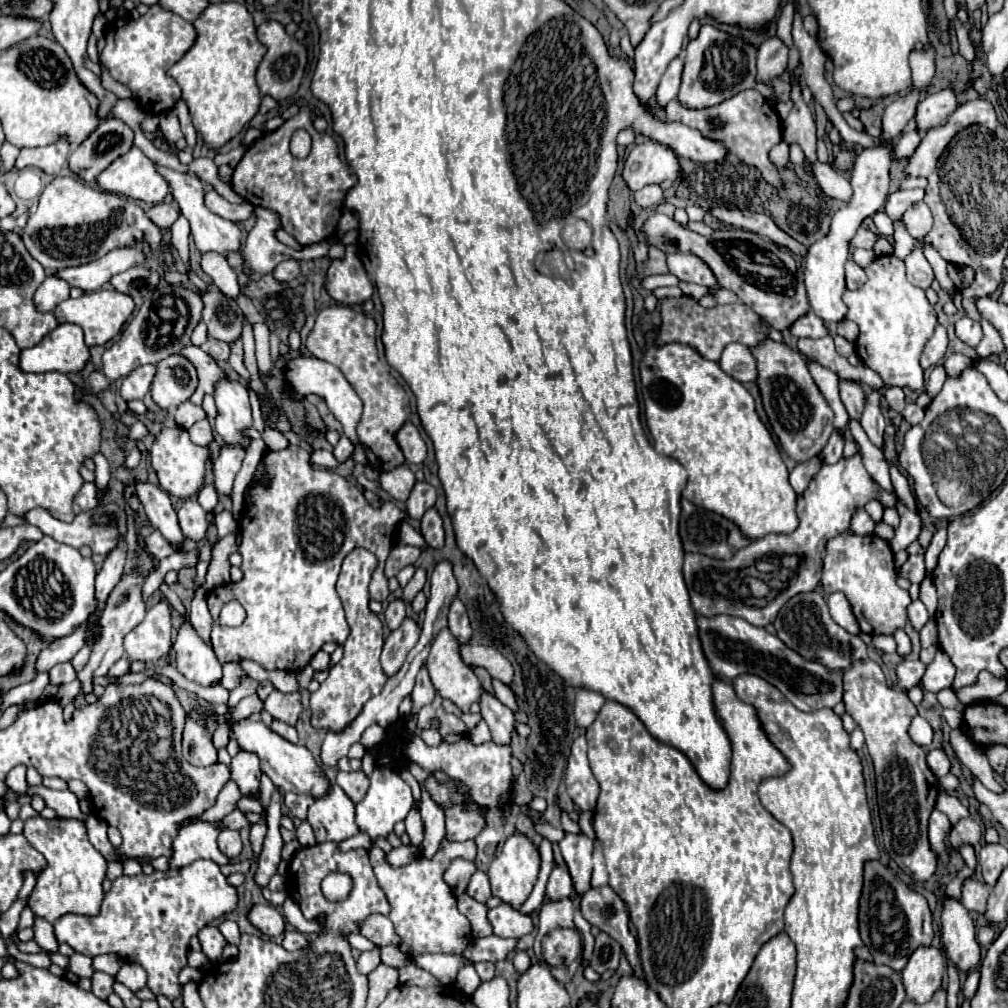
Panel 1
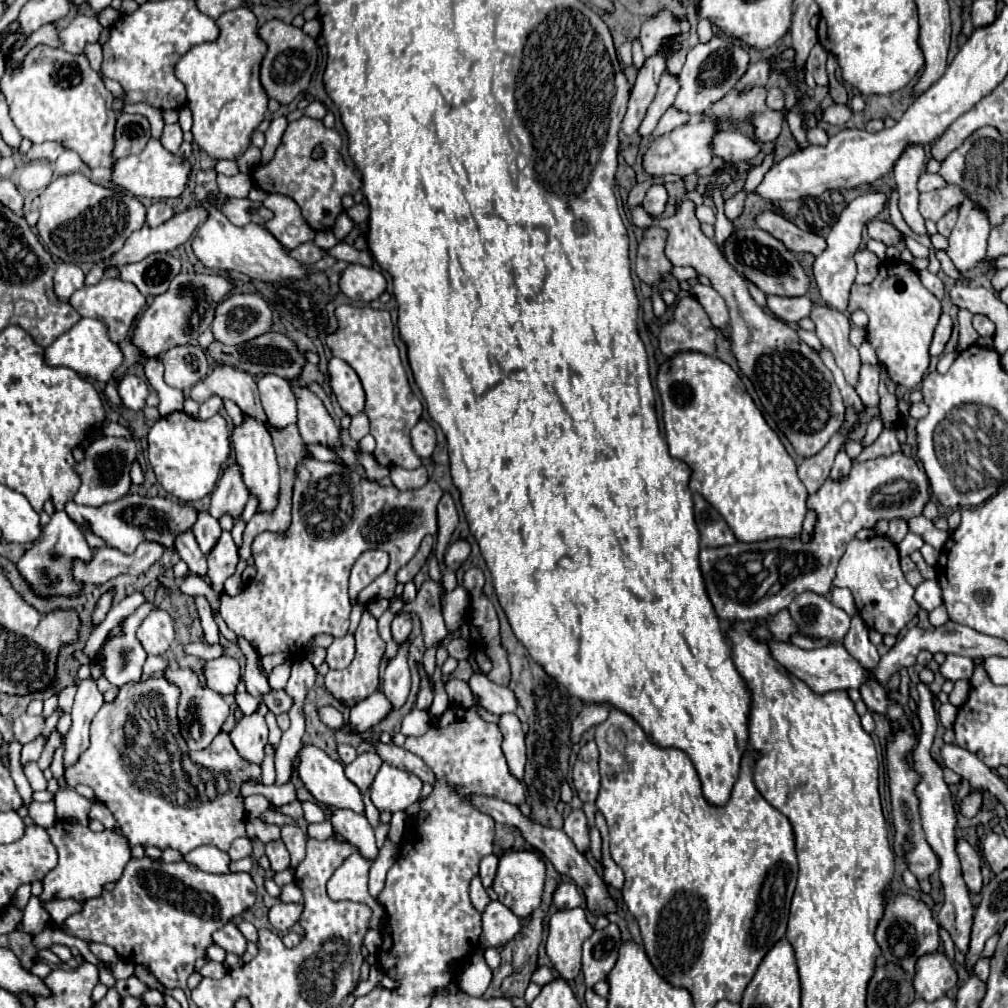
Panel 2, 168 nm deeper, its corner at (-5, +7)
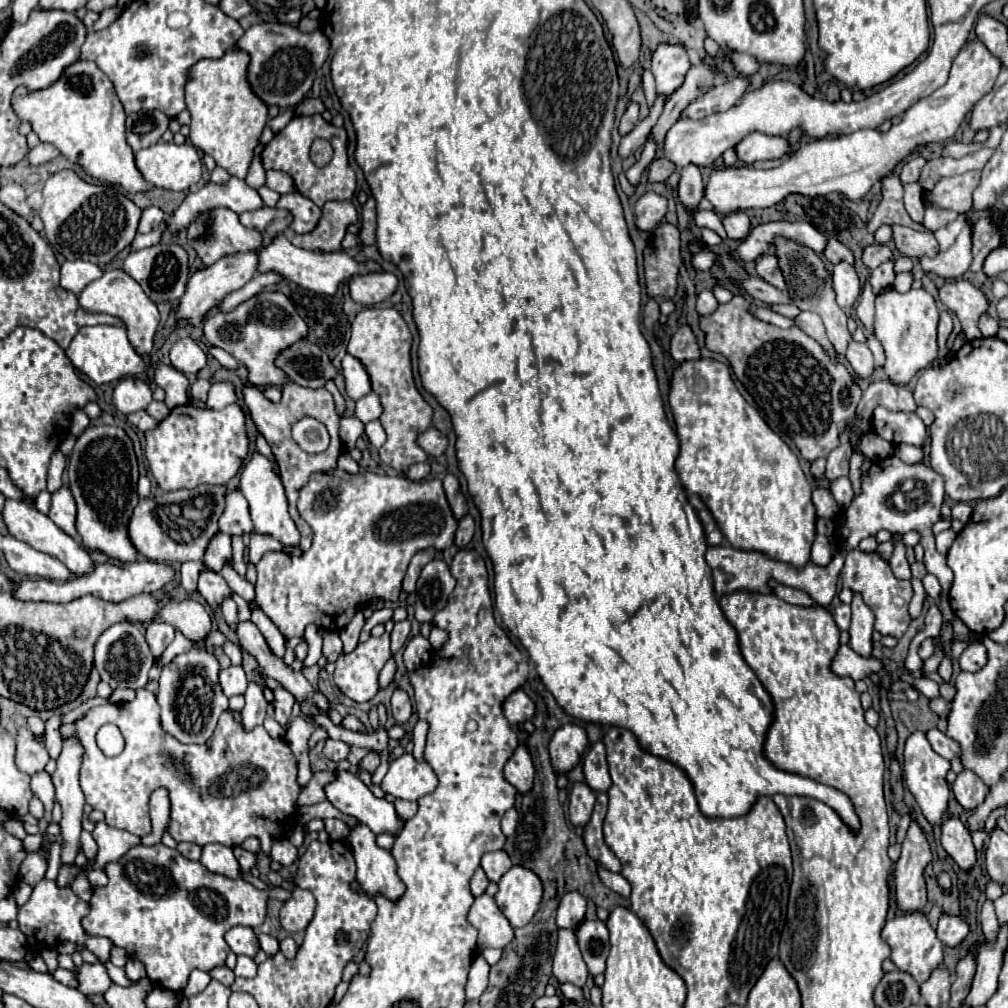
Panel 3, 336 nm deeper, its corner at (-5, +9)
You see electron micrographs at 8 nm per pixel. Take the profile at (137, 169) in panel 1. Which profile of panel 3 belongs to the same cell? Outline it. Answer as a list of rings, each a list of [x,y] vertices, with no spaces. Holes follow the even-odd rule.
[[[155,143],[135,153],[143,179],[159,189],[187,191],[201,179],[201,159],[193,145]]]

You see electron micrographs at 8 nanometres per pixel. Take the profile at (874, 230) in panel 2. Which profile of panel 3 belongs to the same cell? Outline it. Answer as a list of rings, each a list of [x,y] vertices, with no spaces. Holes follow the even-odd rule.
[[[893,225],[893,241],[899,253],[907,257],[933,257],[939,253],[939,243],[935,241],[935,235],[931,231],[919,233],[915,229],[903,227],[903,225]]]

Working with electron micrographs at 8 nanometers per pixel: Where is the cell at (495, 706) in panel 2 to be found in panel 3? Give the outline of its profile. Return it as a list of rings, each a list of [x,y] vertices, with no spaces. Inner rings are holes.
[[[517,691],[517,693],[511,693],[509,699],[507,699],[507,703],[505,703],[505,707],[503,707],[503,713],[505,713],[505,717],[511,723],[523,723],[523,721],[531,719],[533,713],[535,713],[533,701],[525,693],[521,693],[521,691]]]

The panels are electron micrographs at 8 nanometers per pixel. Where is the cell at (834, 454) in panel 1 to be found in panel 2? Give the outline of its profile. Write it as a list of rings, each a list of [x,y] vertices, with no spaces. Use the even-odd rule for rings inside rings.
[[[841,449],[835,457],[835,465],[831,469],[831,481],[843,481],[851,471],[851,459],[847,457],[847,453]]]

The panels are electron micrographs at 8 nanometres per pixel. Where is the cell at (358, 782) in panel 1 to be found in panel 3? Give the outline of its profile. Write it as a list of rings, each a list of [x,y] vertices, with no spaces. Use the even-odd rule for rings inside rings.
[[[369,751],[369,753],[359,761],[359,769],[365,769],[365,771],[369,771],[369,773],[373,773],[377,767],[379,767],[379,755],[373,753],[373,751]]]

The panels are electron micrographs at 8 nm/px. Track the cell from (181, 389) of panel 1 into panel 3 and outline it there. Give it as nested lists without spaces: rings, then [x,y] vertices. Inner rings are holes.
[[[189,337],[185,339],[179,339],[171,351],[169,351],[169,359],[171,359],[171,365],[189,375],[189,373],[199,373],[205,365],[207,365],[207,355],[205,351]]]

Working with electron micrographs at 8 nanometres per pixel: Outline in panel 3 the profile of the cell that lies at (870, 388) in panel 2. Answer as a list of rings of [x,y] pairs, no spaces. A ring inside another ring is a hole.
[[[851,341],[849,349],[847,349],[847,361],[859,379],[869,379],[875,369],[873,353],[869,351],[869,347],[865,343]]]

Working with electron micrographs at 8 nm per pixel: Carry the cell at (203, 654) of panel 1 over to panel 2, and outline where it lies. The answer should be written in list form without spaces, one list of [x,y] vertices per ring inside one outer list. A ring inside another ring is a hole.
[[[227,655],[207,661],[205,679],[207,679],[207,685],[219,695],[233,695],[241,679],[239,663]]]

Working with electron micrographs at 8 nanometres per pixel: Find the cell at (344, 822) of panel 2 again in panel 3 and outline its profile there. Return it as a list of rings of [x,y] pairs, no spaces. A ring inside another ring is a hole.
[[[357,823],[347,837],[357,861],[359,887],[369,897],[373,893],[383,893],[389,899],[397,899],[405,887],[395,873],[395,859],[387,849],[377,845],[375,837],[377,835],[363,823]]]

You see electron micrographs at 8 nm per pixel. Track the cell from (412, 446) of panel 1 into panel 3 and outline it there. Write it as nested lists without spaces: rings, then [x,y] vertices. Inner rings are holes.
[[[429,427],[427,431],[423,431],[419,437],[417,437],[417,445],[427,453],[427,455],[441,455],[447,447],[447,437],[441,435],[441,431],[437,431],[435,427]]]

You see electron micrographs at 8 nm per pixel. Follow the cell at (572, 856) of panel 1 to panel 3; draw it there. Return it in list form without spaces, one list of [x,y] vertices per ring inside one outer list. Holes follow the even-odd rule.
[[[585,783],[573,785],[571,795],[569,795],[571,825],[575,825],[575,827],[587,825],[587,821],[591,819],[591,813],[593,813],[593,803],[595,803],[595,793]]]

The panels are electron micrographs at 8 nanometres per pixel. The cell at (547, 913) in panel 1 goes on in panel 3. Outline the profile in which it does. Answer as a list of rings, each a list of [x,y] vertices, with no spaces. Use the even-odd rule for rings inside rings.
[[[559,929],[557,949],[553,955],[553,975],[557,981],[569,981],[577,987],[583,987],[589,971],[581,957],[575,931],[577,929]]]

